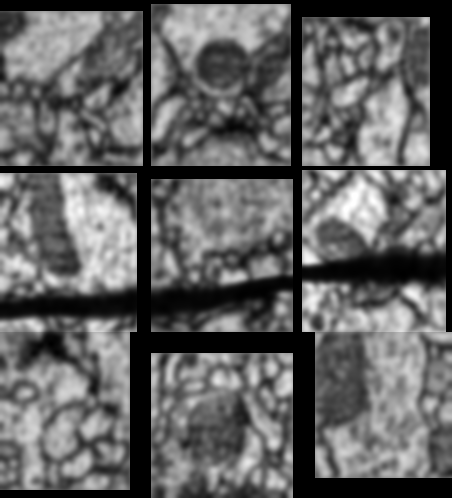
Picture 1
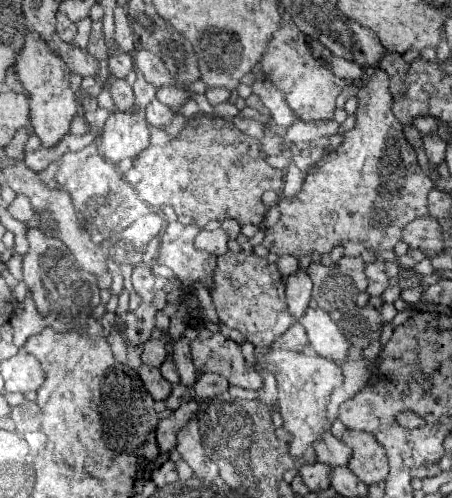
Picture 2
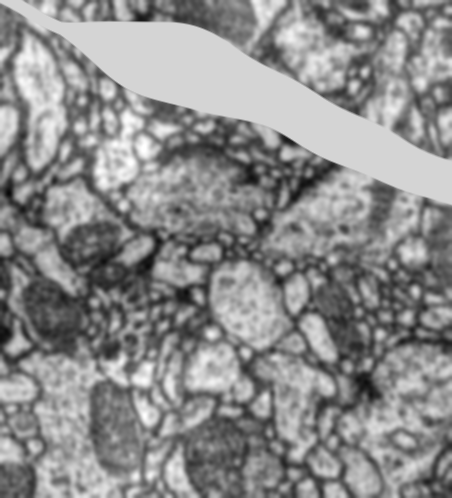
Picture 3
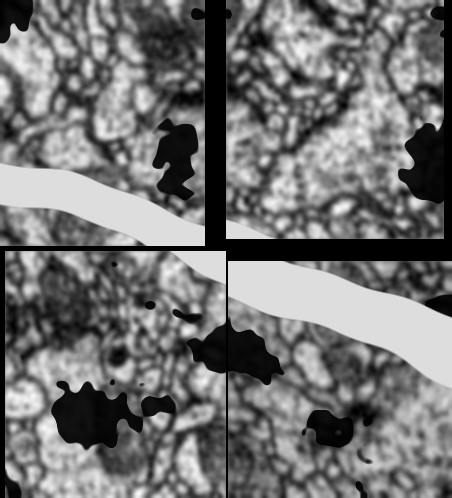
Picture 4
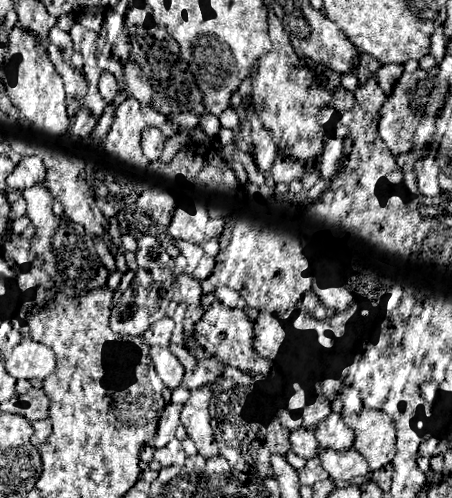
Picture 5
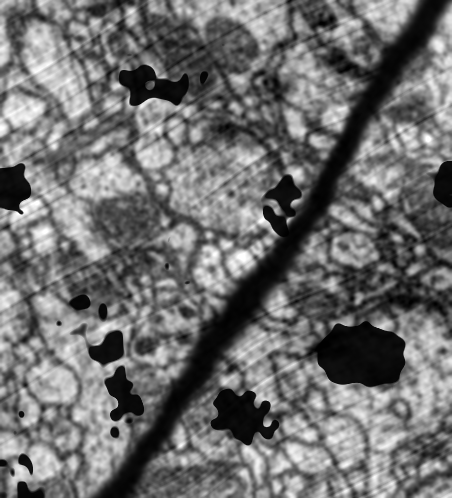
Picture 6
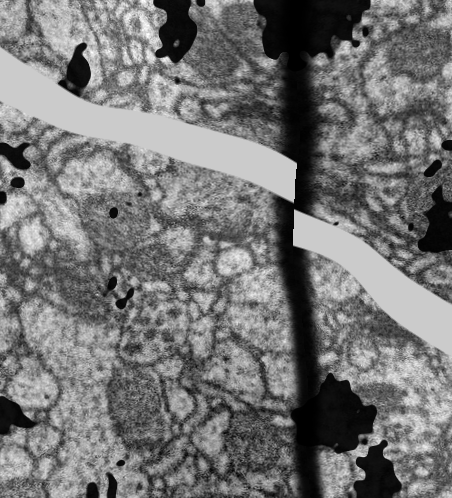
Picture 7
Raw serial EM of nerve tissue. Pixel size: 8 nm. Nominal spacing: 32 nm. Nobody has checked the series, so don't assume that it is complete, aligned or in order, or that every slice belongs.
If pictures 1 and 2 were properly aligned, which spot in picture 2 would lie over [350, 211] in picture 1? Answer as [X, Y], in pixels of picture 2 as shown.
[96, 183]

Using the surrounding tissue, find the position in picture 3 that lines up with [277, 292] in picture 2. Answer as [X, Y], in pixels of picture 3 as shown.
[275, 297]

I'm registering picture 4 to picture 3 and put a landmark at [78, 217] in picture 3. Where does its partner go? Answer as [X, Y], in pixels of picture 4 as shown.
[77, 162]

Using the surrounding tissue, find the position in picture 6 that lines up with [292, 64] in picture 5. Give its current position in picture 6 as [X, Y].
[320, 56]

